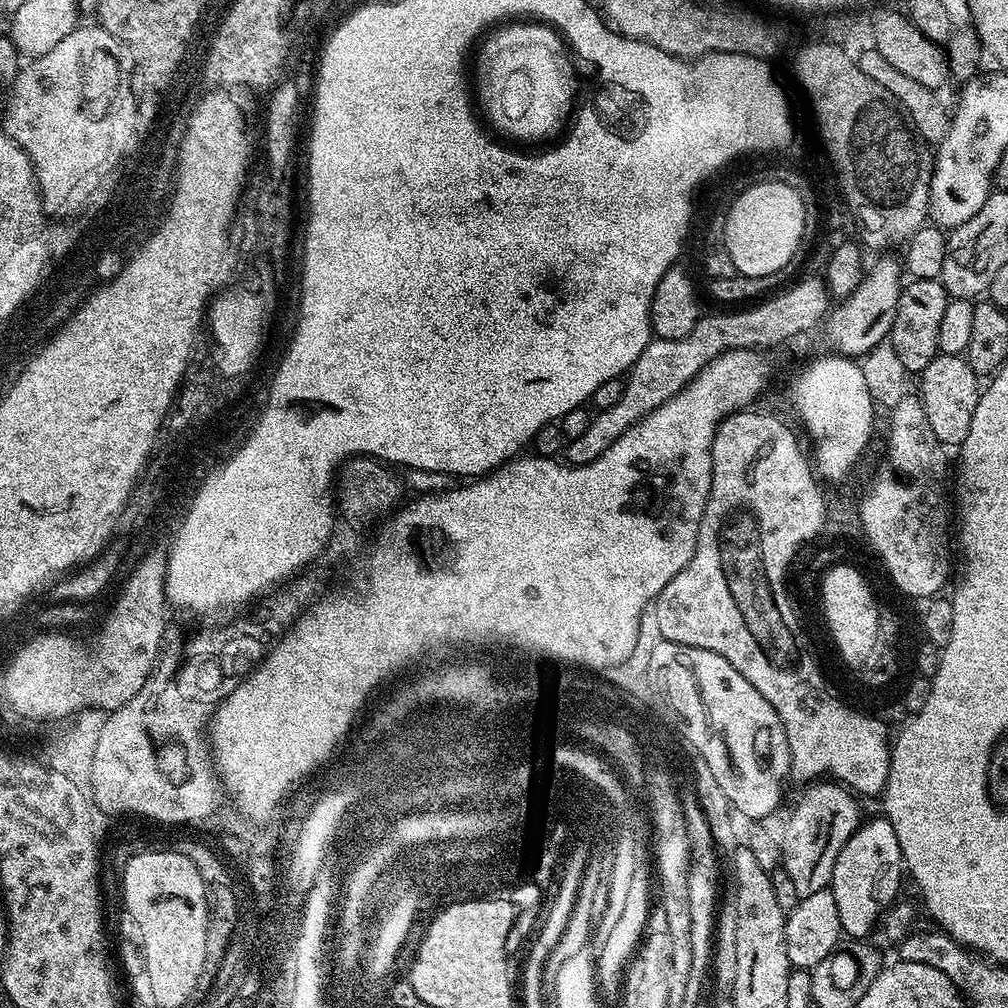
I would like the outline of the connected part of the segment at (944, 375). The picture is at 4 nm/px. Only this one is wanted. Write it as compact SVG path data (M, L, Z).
M936 355L926 366L926 370L919 373L920 392L918 399L924 407L926 422L930 422L930 430L934 430L934 438L945 446L959 446L964 443L966 434L970 434L970 422L974 418L974 410L980 401L982 391L981 381L970 370L964 356Z

